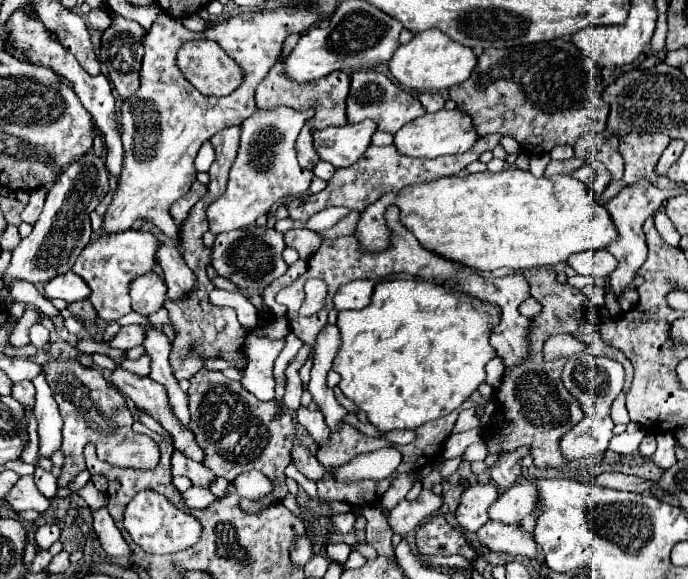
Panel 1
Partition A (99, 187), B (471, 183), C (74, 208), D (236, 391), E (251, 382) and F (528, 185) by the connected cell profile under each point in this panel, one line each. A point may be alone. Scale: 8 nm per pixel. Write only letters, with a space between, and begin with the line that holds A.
A C
B F
D
E

